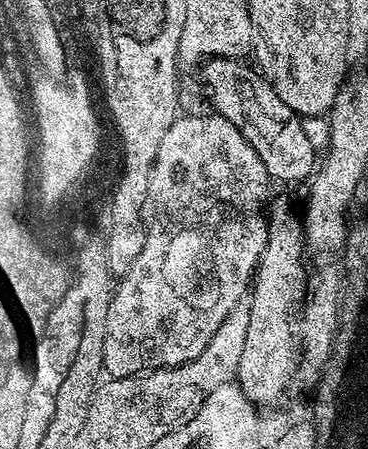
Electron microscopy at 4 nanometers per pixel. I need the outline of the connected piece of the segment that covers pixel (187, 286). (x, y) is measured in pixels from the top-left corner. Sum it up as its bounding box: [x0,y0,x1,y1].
[102,115,272,377]

